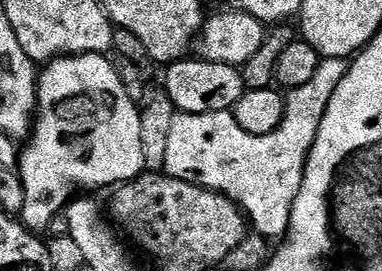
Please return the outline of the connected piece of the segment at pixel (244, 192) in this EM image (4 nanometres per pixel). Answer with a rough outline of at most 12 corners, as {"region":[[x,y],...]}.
{"region":[[320,59],[281,126],[179,112],[162,171],[286,237],[307,156],[348,61]]}

